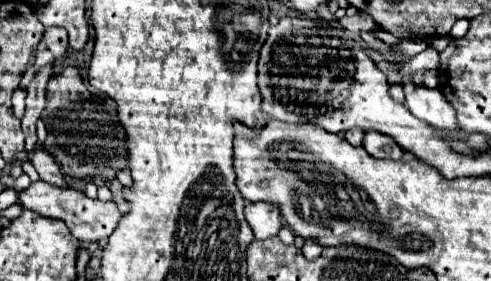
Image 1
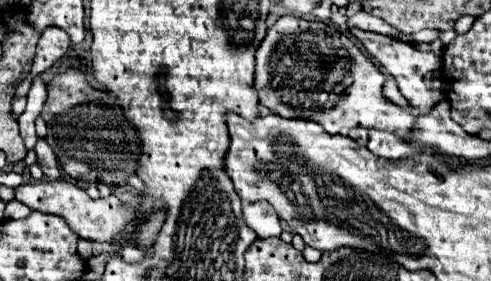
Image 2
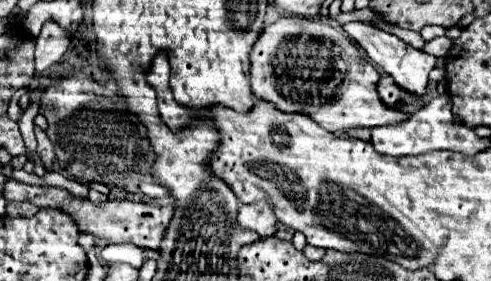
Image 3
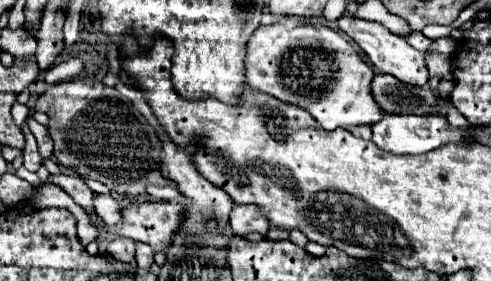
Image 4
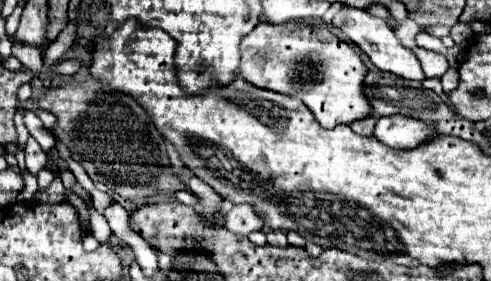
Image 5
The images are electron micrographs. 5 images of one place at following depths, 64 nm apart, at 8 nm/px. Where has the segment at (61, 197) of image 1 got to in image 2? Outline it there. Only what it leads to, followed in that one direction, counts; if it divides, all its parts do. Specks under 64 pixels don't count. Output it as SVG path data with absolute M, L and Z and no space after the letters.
M42 180L42 182L30 182L30 184L22 184L14 188L14 198L26 206L30 206L32 210L40 210L46 214L56 214L66 218L68 226L86 240L96 240L96 242L108 242L116 236L124 234L124 228L128 228L128 224L132 224L132 220L138 218L138 208L126 206L124 202L120 202L116 196L108 196L108 198L98 198L92 200L84 190L80 190L78 186L64 182L64 180Z

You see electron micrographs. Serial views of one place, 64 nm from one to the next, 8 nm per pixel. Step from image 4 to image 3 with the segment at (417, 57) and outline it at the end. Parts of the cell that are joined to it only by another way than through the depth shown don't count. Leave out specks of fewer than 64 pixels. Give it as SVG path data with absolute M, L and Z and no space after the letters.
M348 22L342 28L344 28L344 32L348 36L352 36L366 50L368 58L376 64L376 68L380 72L392 76L394 82L400 84L408 92L414 92L414 94L424 94L426 92L428 74L430 74L430 70L436 64L436 58L434 56L430 56L430 54L426 54L422 50L416 50L416 48L408 46L398 36L394 36L394 34L390 34L386 30L380 30L378 26L374 26L370 22Z

